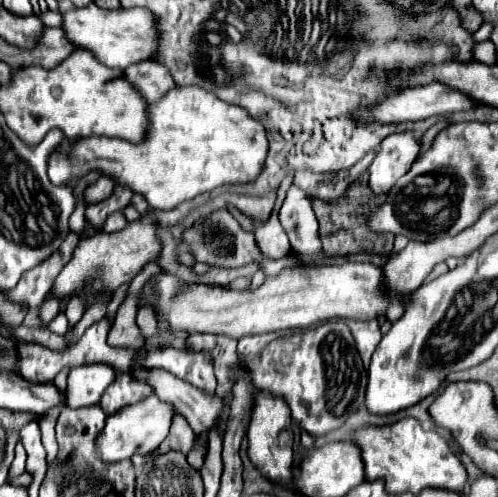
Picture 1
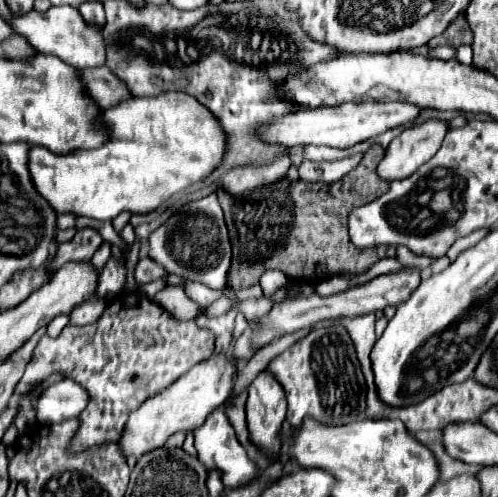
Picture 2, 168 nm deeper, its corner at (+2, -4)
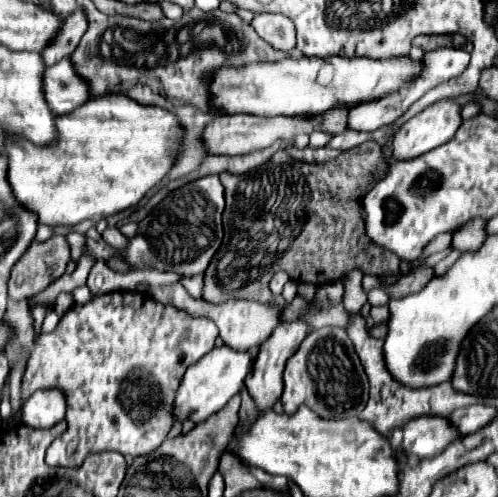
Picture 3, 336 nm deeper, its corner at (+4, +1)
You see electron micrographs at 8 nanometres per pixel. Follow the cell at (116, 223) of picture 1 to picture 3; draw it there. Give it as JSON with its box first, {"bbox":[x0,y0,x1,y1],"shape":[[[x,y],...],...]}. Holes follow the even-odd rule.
{"bbox":[88,260,180,296],"shape":[[[102,260],[94,264],[88,276],[88,288],[94,296],[102,292],[134,292],[138,284],[174,284],[180,276],[174,272],[161,272],[155,269],[144,268],[128,273],[110,270]]]}

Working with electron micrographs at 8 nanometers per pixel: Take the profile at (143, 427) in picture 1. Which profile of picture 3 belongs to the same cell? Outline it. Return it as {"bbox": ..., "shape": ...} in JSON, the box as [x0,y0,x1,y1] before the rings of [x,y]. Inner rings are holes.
{"bbox":[174,346,252,422],"shape":[[[220,346],[210,350],[202,360],[192,364],[184,380],[178,388],[176,402],[174,402],[174,416],[176,420],[192,420],[192,422],[204,422],[210,414],[218,412],[232,396],[244,390],[244,378],[248,376],[252,366],[252,354],[250,352],[238,352],[228,346]]]}

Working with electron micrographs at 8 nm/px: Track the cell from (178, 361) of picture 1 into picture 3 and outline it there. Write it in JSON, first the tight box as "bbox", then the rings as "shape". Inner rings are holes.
{"bbox":[280,328,368,420],"shape":[[[342,328],[312,330],[298,352],[288,360],[283,382],[280,401],[286,414],[294,414],[300,404],[306,404],[322,418],[344,420],[358,416],[368,400],[368,378],[346,330]]]}

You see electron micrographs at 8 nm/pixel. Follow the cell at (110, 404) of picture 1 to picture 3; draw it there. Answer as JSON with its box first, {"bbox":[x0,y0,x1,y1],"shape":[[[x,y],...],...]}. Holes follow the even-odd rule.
{"bbox":[22,292,218,468],"shape":[[[110,292],[94,296],[88,304],[74,304],[62,316],[54,332],[42,334],[34,342],[22,380],[24,400],[36,390],[48,388],[58,388],[66,396],[68,430],[48,448],[46,464],[76,468],[88,454],[106,450],[114,450],[124,456],[154,452],[176,422],[174,416],[170,416],[170,404],[174,404],[174,392],[178,390],[186,368],[208,354],[214,348],[216,338],[218,328],[210,318],[190,316],[174,306],[158,304],[148,294]]]}

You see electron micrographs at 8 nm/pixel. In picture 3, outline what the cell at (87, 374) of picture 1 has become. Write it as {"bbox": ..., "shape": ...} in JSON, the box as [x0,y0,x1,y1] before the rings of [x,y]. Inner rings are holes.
{"bbox":[22,390,66,428],"shape":[[[38,390],[30,396],[22,410],[22,422],[30,428],[52,428],[66,414],[66,398],[58,390]]]}

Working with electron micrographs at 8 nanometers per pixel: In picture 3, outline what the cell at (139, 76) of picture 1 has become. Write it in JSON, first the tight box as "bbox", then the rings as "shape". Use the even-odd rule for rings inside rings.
{"bbox":[44,58,90,116],"shape":[[[70,58],[60,60],[44,74],[44,98],[56,116],[70,112],[90,100],[88,86],[78,80],[78,76],[74,76]]]}

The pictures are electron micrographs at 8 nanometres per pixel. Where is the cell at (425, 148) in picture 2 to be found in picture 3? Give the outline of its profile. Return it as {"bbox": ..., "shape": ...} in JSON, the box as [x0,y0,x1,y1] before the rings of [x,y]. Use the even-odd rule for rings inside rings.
{"bbox":[392,100,462,160],"shape":[[[440,100],[410,118],[392,140],[392,160],[410,160],[450,142],[462,124],[460,110],[456,102]]]}

